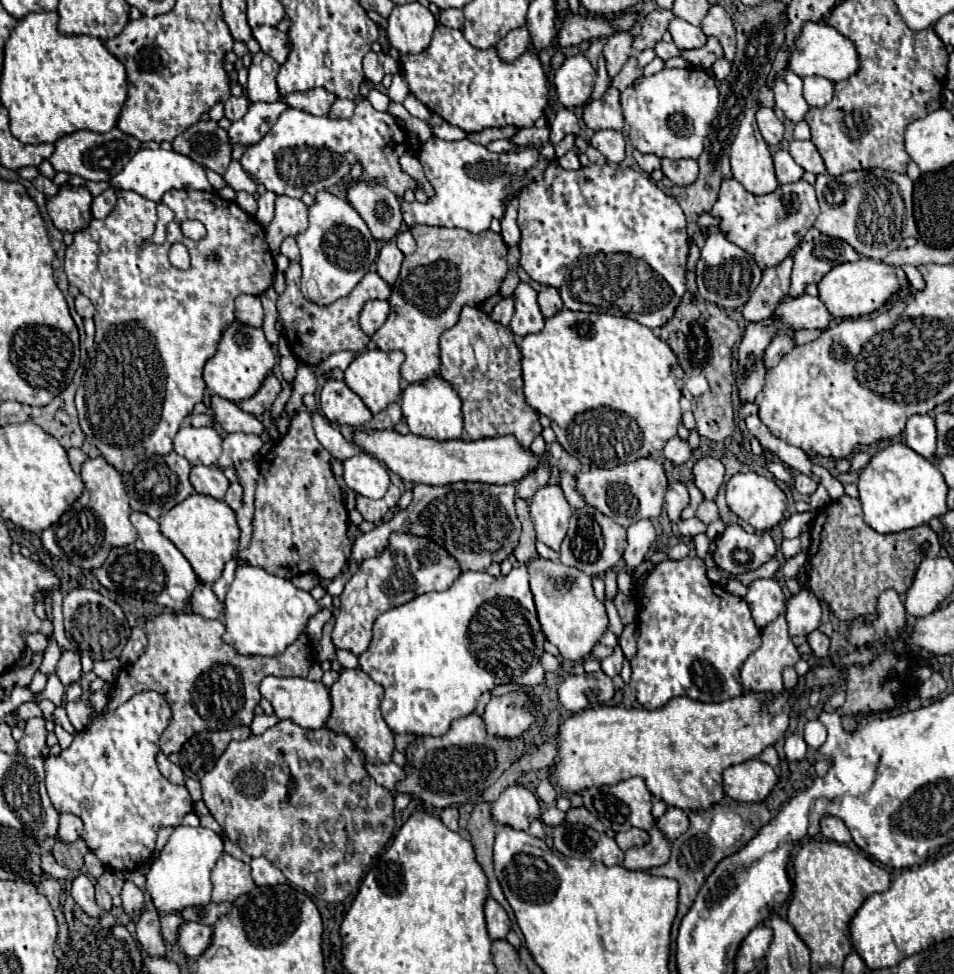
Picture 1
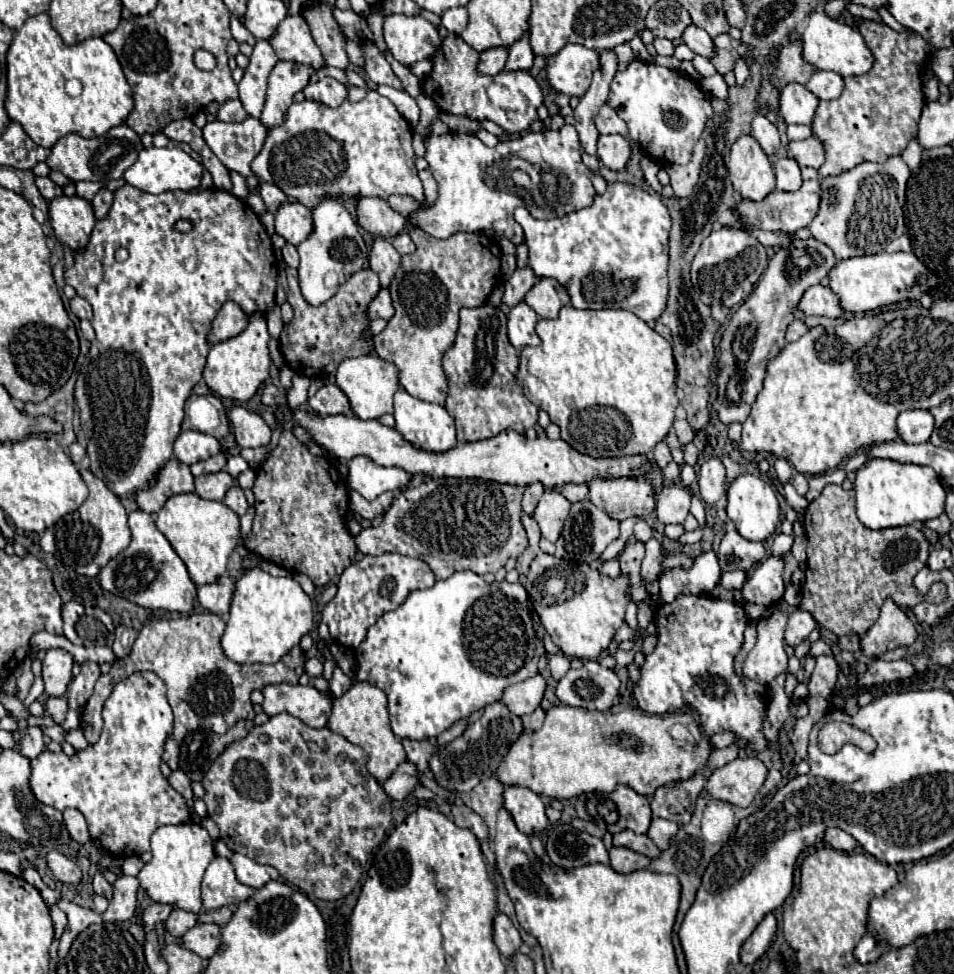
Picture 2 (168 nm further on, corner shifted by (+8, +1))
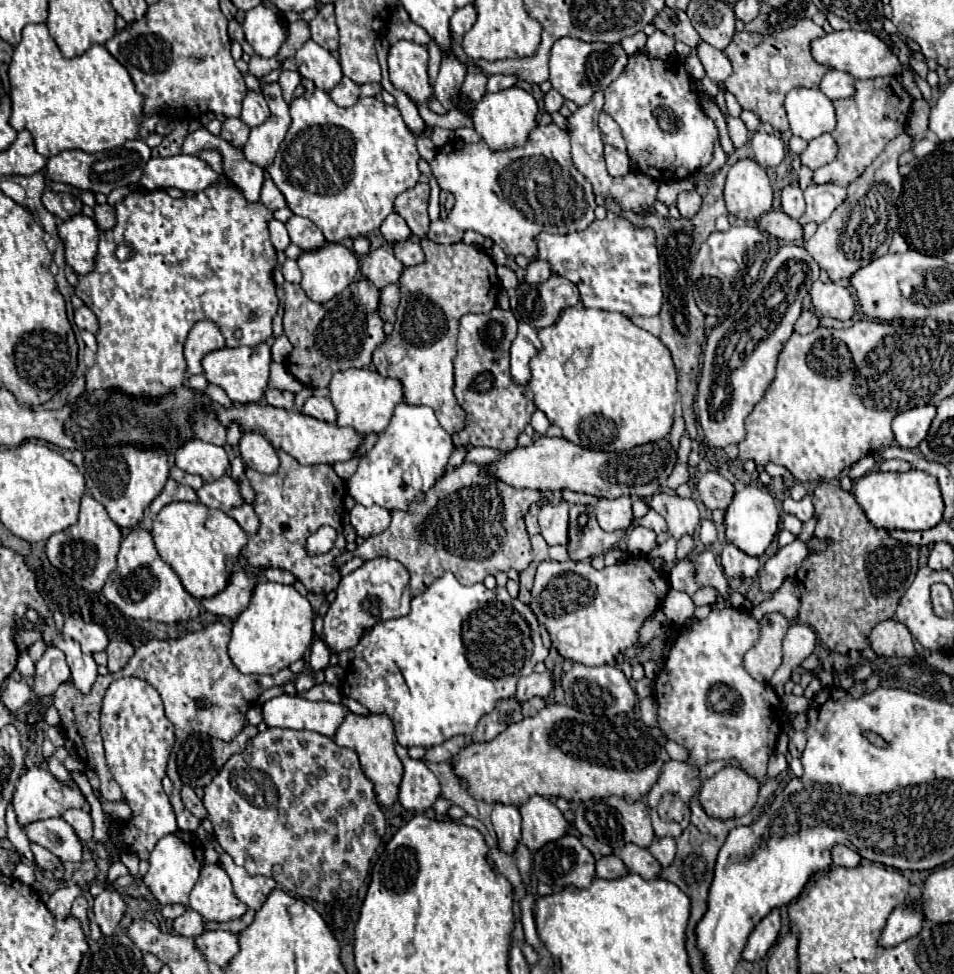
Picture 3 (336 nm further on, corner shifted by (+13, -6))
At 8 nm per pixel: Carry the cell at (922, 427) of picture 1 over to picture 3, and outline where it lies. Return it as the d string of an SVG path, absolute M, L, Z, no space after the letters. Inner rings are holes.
M925 405L921 409L909 409L905 413L899 413L893 419L893 433L895 433L895 441L903 447L903 449L915 449L919 447L919 443L925 439L929 425L935 417L935 407L933 405Z

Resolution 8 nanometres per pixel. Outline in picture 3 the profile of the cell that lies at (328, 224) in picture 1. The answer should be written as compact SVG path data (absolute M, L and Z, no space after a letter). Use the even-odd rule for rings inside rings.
M329 241L315 251L301 253L297 263L299 263L299 269L303 273L301 287L307 293L307 297L315 303L327 303L329 299L339 295L351 281L355 281L355 275L360 267L354 251L341 245L341 243L329 243Z

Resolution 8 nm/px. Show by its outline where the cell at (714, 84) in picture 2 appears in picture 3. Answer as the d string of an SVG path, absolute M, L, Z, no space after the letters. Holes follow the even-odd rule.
M729 113L725 117L725 121L727 121L727 129L729 129L729 137L731 137L733 145L741 147L747 141L747 137L749 137L749 131L747 131L745 123L739 117L731 117Z

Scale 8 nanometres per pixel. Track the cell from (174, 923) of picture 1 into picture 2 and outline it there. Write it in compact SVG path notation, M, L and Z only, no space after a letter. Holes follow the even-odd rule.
M172 910L172 914L168 916L168 920L166 920L166 930L172 934L172 936L176 936L176 938L180 938L180 936L184 936L186 934L186 930L190 930L190 928L194 928L198 924L198 914L190 914L190 912L186 912L186 910Z

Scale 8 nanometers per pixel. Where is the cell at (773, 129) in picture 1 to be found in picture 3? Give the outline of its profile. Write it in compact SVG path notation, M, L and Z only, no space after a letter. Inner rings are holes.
M755 131L751 137L751 149L755 153L755 161L761 167L777 167L785 157L783 147L785 145L781 137L769 135L765 131Z

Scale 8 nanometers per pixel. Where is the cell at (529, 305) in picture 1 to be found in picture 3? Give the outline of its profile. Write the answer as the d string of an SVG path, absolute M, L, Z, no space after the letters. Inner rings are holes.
M519 323L517 337L511 343L511 375L517 383L527 385L529 381L529 361L541 351L541 341L537 329L527 323Z

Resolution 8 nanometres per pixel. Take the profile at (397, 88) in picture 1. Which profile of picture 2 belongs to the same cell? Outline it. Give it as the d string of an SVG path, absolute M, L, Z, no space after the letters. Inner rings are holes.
M370 90L360 102L342 102L338 108L330 108L316 100L294 102L286 114L282 126L272 128L266 136L262 152L254 158L252 170L262 182L276 184L286 196L296 198L300 204L306 204L310 210L324 202L324 198L342 198L342 196L376 196L388 198L392 194L406 194L416 200L424 198L422 182L418 180L416 156L412 150L412 126L398 114L396 106L380 96L376 90Z

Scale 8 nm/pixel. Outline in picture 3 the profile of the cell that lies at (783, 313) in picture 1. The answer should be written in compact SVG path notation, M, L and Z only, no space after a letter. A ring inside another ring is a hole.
M815 281L809 295L811 305L819 317L833 317L839 321L847 321L855 313L853 295L841 285Z

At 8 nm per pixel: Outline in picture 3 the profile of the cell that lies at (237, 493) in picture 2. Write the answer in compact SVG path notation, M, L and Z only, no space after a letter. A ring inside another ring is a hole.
M243 501L239 507L229 509L227 515L233 517L233 519L241 525L241 529L243 529L245 533L249 533L249 535L253 535L253 533L257 531L257 527L259 527L259 519L257 519L253 507L251 507L249 503L245 503L245 501Z

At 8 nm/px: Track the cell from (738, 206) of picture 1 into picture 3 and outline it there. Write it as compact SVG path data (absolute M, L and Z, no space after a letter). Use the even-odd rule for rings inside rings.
M811 183L805 191L805 213L797 219L801 225L815 221L815 223L823 223L843 201L845 201L845 189L833 183L825 183L825 185L815 185Z

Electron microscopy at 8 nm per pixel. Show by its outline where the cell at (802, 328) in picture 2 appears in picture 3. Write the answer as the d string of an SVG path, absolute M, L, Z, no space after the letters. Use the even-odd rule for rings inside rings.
M803 309L801 317L797 319L795 333L799 333L799 335L805 335L805 333L811 333L811 331L815 331L817 327L819 327L819 317L817 317L813 311L809 311L809 309Z

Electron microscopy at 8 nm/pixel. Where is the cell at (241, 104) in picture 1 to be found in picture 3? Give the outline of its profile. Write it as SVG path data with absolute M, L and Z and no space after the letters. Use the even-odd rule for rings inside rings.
M229 117L229 119L223 121L221 137L227 139L229 143L237 145L237 147L243 147L247 137L249 137L249 127L239 117Z

